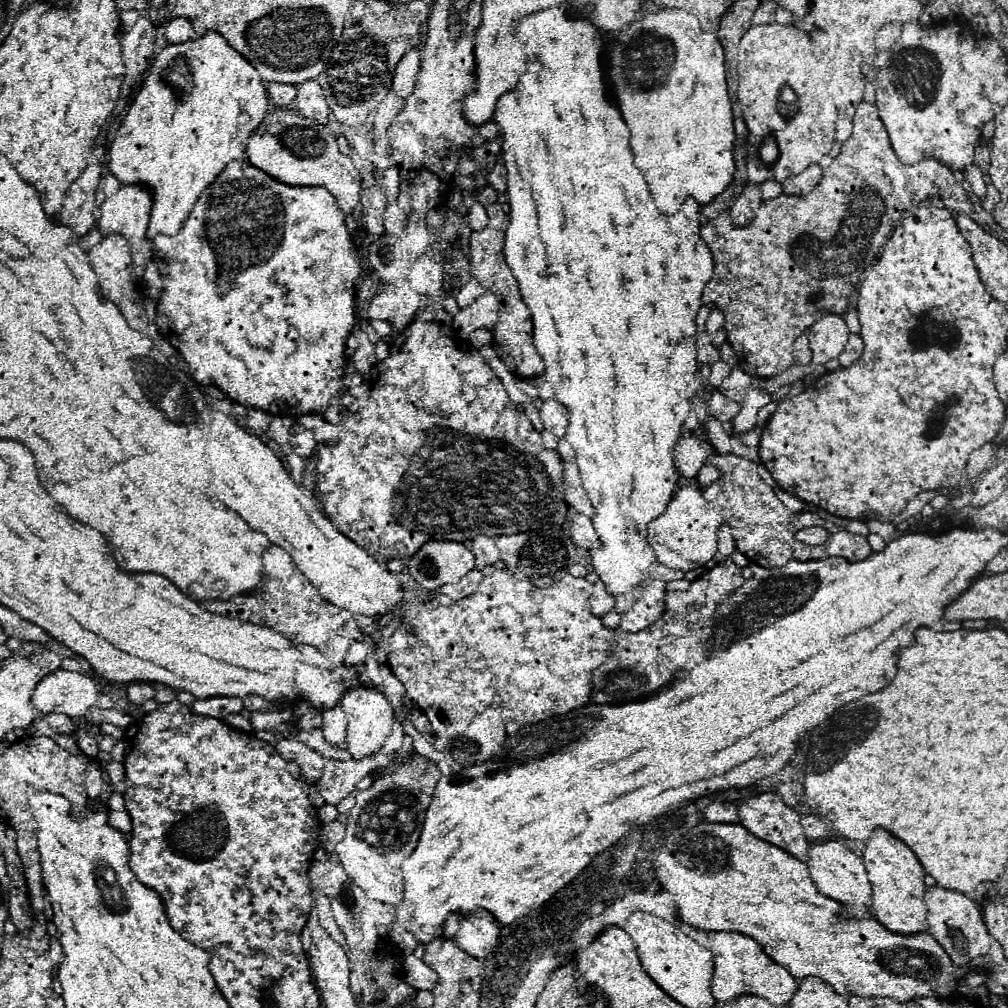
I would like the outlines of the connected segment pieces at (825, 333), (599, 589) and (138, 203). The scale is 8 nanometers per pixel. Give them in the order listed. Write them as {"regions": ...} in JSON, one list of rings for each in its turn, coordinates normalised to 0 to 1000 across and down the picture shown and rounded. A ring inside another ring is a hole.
{"regions":[[[[817,313],[804,324],[804,346],[808,350],[808,360],[821,360],[831,356],[841,342],[843,330],[839,320],[831,313]]],[[[597,576],[587,578],[583,582],[583,590],[585,590],[585,606],[587,606],[587,610],[597,612],[607,604],[607,590],[601,588]]],[[[119,186],[113,193],[109,193],[105,197],[101,211],[95,219],[95,225],[97,225],[101,235],[115,231],[127,241],[127,247],[131,249],[131,271],[135,275],[143,275],[143,263],[147,259],[149,243],[143,237],[143,229],[145,229],[145,221],[147,221],[147,215],[149,215],[149,207],[151,207],[151,195],[149,195],[147,189],[143,189],[139,186]]]]}

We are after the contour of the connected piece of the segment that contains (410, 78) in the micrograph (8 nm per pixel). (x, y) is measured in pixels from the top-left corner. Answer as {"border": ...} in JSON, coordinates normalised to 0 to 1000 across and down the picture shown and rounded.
{"border":[[[405,49],[391,68],[389,84],[405,94],[413,82],[415,72],[417,72],[417,53],[411,49]]]}

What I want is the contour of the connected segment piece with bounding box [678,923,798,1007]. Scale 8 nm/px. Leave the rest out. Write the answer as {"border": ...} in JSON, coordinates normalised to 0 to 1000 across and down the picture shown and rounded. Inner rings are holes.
{"border":[[[673,916],[673,920],[677,926],[683,926],[683,928],[687,926],[687,930],[692,934],[692,938],[700,939],[706,945],[708,955],[710,955],[706,985],[712,995],[726,995],[736,987],[752,987],[770,999],[778,999],[790,987],[790,983],[792,983],[790,969],[782,961],[778,961],[776,957],[764,953],[762,947],[750,938],[748,932],[734,928],[734,926],[694,924],[694,922],[688,922],[681,916]]]}

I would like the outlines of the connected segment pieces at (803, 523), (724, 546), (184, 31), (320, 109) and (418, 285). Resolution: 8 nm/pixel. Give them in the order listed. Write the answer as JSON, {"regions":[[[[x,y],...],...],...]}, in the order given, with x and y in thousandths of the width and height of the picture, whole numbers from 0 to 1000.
{"regions":[[[[800,507],[792,513],[792,525],[798,525],[798,523],[817,523],[817,515],[810,509]]],[[[716,521],[712,527],[712,549],[716,553],[722,553],[722,551],[726,551],[726,547],[728,547],[728,537],[726,537],[724,525],[720,521]]],[[[169,19],[165,23],[165,41],[167,43],[185,43],[194,39],[194,33],[183,19]]],[[[304,80],[296,86],[296,92],[294,92],[294,98],[292,98],[292,104],[296,106],[298,114],[304,116],[304,118],[310,118],[317,124],[323,124],[325,122],[325,106],[321,102],[321,96],[319,96],[319,90],[315,86],[313,80]]],[[[417,253],[407,263],[405,281],[415,293],[427,293],[427,295],[435,297],[435,291],[437,291],[437,265],[429,257],[423,257],[421,253]]]]}

